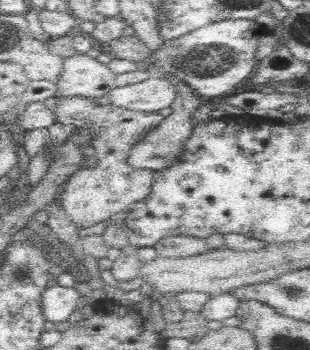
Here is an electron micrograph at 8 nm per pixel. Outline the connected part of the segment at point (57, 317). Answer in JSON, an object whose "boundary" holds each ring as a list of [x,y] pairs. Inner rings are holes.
{"boundary":[[[52,282],[41,295],[41,309],[47,321],[57,323],[63,321],[79,309],[81,296],[75,288],[63,287],[59,283]]]}

